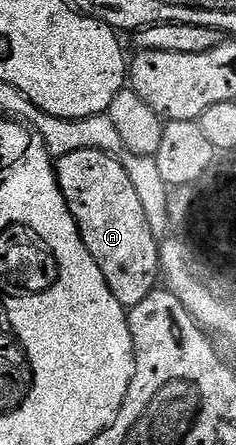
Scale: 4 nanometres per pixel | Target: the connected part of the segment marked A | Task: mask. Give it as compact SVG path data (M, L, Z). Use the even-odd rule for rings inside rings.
M82 150L58 159L55 175L77 220L81 238L93 260L97 260L113 296L117 296L124 308L141 304L161 282L160 239L153 228L149 228L141 196L137 196L137 188L133 188L127 169L111 154Z

